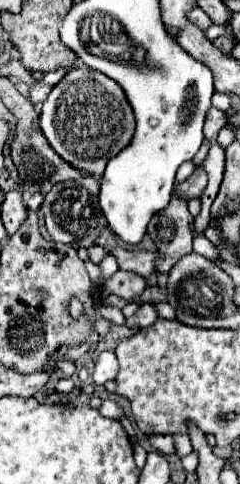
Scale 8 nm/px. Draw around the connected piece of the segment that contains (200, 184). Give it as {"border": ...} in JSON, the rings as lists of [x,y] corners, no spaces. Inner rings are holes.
{"border":[[[200,164],[200,166],[196,166],[196,170],[192,172],[192,176],[188,180],[174,186],[174,192],[178,196],[184,196],[186,200],[190,200],[192,196],[200,196],[204,192],[206,184],[208,184],[208,176],[204,170],[204,164]]]}

